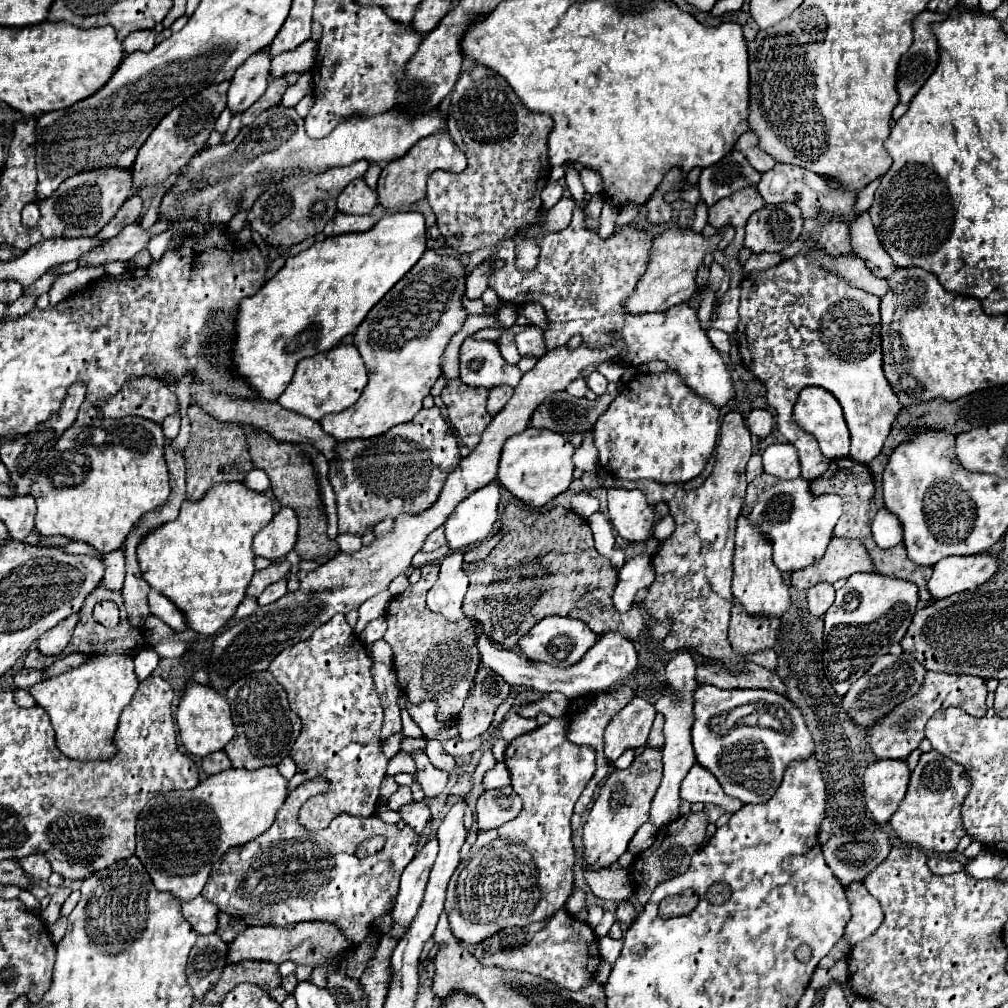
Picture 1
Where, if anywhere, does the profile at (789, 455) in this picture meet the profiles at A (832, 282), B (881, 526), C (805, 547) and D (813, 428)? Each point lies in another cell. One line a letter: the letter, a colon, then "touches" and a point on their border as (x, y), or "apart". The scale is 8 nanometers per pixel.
A: touches (798, 456)
B: apart
C: touches (781, 478)
D: apart

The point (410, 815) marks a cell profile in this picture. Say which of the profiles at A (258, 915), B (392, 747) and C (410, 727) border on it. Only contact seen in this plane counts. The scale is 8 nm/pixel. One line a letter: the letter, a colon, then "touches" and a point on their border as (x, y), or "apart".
A: touches (413, 829)
B: apart
C: apart

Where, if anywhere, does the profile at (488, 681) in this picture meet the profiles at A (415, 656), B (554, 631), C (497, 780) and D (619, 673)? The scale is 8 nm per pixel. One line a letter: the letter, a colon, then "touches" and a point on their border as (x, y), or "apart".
A: touches (467, 693)
B: apart
C: apart
D: touches (497, 673)

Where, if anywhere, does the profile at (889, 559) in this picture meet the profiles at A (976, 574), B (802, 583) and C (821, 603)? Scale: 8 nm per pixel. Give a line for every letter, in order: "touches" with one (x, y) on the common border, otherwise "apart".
A: touches (928, 582)
B: touches (871, 558)
C: apart

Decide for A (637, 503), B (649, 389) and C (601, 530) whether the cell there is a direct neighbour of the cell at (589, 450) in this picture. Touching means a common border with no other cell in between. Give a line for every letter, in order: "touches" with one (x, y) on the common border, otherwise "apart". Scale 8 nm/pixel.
A: apart
B: touches (595, 448)
C: apart

